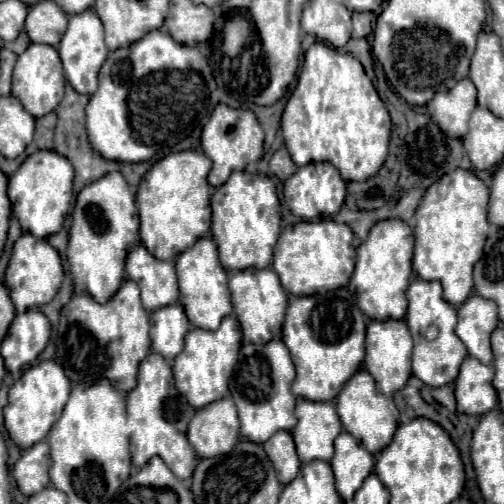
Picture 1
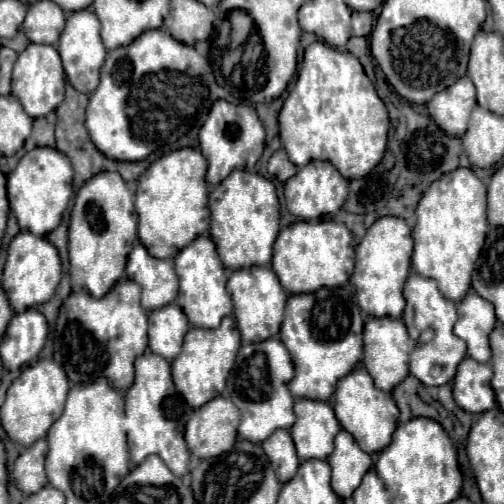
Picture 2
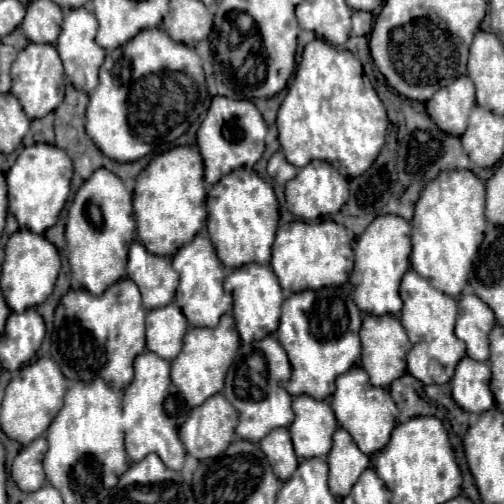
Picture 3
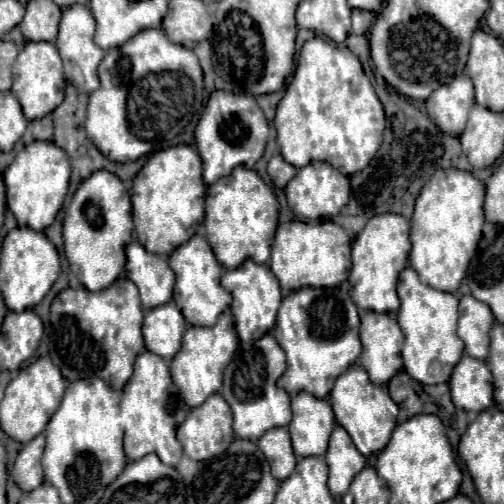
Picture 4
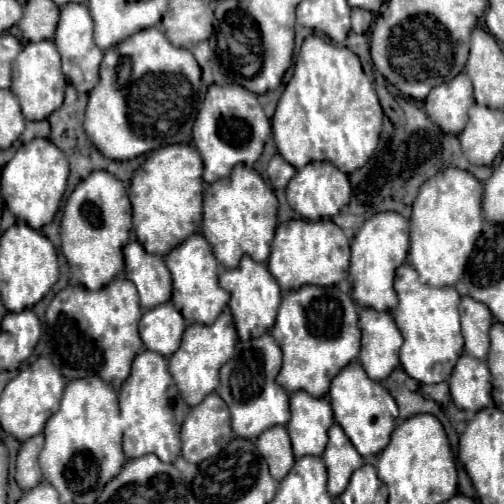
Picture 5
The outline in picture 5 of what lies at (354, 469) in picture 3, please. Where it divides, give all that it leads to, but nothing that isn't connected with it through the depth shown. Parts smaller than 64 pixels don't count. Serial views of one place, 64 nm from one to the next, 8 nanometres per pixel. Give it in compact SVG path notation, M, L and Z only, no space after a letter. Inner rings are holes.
M334 424L328 432L328 446L322 458L328 468L328 492L332 496L340 496L340 492L348 486L352 472L364 466L362 456L356 448L352 448L352 442L344 436L344 430L338 424Z

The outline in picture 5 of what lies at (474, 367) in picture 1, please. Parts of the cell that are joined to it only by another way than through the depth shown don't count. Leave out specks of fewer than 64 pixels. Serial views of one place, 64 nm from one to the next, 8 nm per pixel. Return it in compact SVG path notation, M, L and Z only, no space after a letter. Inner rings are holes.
M462 354L448 378L452 402L468 412L478 412L492 402L492 376L484 360Z

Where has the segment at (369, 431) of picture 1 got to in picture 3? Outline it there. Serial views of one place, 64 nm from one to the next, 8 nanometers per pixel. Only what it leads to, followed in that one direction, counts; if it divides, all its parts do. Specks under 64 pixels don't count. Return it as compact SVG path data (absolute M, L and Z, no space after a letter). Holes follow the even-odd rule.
M354 366L344 376L336 378L336 390L332 394L332 410L336 414L338 424L350 432L358 448L368 456L374 452L380 452L388 444L390 434L396 426L396 414L398 414L398 408L390 398L390 392L384 388L372 386L362 366Z

